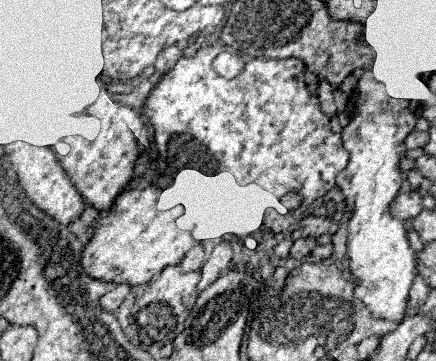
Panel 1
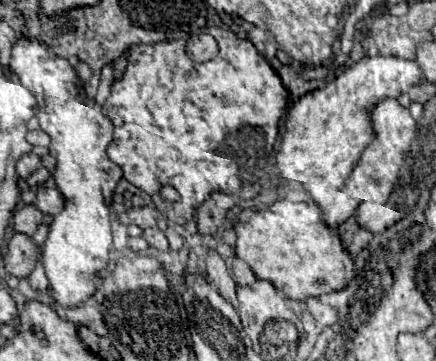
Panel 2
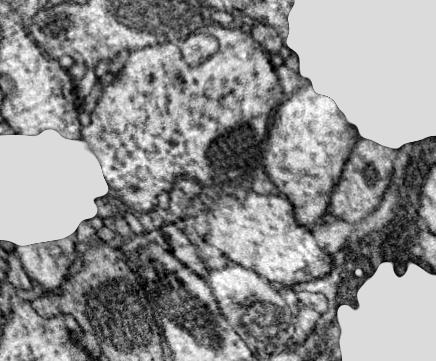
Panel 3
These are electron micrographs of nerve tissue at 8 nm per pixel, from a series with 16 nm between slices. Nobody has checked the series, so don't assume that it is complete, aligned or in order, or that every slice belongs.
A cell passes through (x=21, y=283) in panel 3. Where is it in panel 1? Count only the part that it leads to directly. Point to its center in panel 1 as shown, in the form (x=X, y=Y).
(x=417, y=293)

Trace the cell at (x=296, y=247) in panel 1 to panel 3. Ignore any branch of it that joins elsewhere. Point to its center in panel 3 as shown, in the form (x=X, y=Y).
(x=117, y=223)

